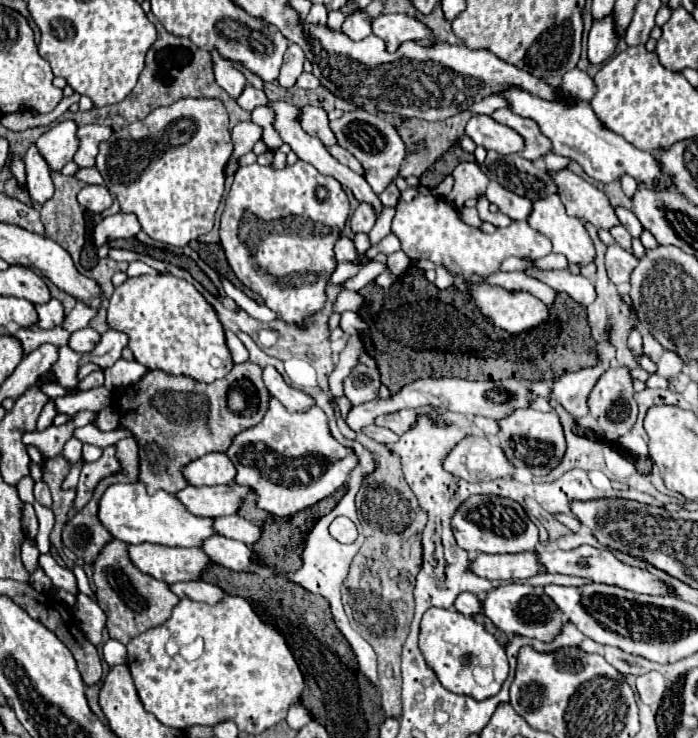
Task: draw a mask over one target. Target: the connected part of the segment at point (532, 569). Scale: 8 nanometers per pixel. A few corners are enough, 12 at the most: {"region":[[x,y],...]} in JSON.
{"region":[[535,552],[477,554],[469,570],[491,582],[543,572]]}

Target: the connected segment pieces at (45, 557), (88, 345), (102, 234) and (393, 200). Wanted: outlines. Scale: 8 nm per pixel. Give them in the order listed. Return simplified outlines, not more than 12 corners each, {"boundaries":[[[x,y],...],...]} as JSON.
{"boundaries":[[[51,554],[39,556],[39,568],[53,586],[77,594],[73,572],[53,560]],[[93,328],[77,330],[67,346],[73,352],[91,352],[101,336]],[[133,214],[107,216],[93,230],[101,248],[133,238],[141,226]],[[393,182],[379,194],[383,206],[397,204],[399,190]]]}

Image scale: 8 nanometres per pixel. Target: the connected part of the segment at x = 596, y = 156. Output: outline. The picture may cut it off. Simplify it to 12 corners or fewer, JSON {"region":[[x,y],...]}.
{"region":[[515,88],[513,112],[591,178],[669,182],[653,154],[603,128],[587,102],[565,106]]}

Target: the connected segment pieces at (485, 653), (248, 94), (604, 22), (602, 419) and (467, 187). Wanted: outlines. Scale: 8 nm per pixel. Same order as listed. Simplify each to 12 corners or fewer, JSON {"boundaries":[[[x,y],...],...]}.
{"boundaries":[[[429,608],[419,650],[443,688],[495,696],[503,646],[453,608]],[[247,84],[235,102],[243,110],[267,104],[263,90]],[[615,16],[593,22],[589,60],[603,64],[617,46]],[[609,368],[587,406],[607,440],[637,420],[629,370]],[[475,162],[453,170],[455,186],[447,202],[457,210],[483,194],[489,178]]]}

